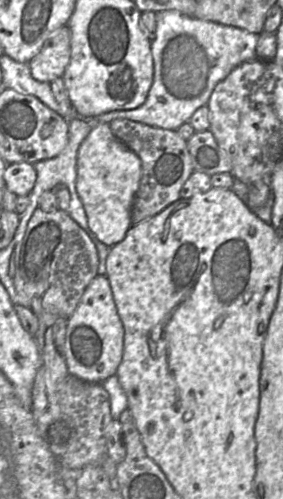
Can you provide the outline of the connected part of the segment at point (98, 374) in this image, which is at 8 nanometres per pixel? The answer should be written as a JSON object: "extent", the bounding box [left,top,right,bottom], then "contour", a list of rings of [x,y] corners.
{"extent":[64,275,124,383],"contour":[[[97,275],[85,289],[74,313],[67,320],[64,357],[68,372],[72,375],[93,383],[102,383],[108,377],[115,375],[123,357],[124,326],[118,315],[110,282],[105,275]]]}

